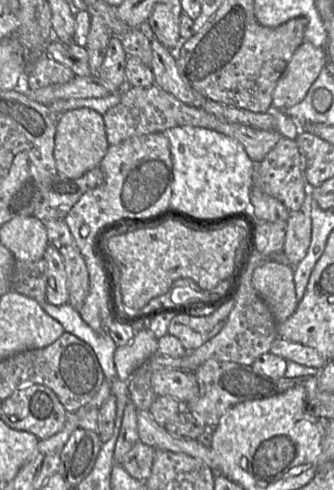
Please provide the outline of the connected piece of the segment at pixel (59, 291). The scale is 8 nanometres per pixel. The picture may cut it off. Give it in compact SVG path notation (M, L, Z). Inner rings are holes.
M49 244L43 259L46 262L46 300L57 306L69 303L67 274L61 254Z

